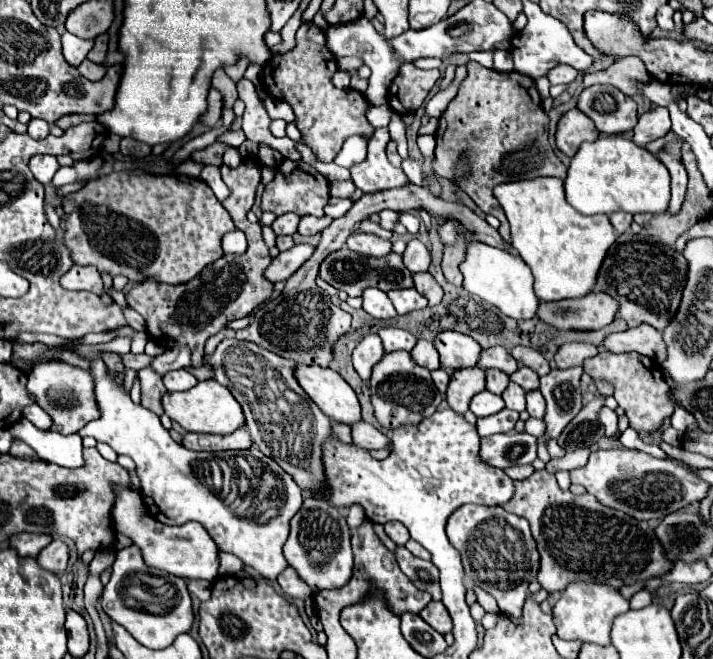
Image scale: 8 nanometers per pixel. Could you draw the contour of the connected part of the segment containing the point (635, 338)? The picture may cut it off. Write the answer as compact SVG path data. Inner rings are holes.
M640 323L638 327L622 331L622 333L610 333L604 339L602 347L612 353L636 351L636 353L652 357L658 363L664 361L666 357L666 345L662 341L662 333L648 323Z

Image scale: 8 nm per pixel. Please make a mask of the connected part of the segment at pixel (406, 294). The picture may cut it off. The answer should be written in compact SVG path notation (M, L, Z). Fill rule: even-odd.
M396 289L396 291L390 291L388 297L394 303L398 315L406 315L410 311L424 309L428 305L426 297L420 295L416 289Z

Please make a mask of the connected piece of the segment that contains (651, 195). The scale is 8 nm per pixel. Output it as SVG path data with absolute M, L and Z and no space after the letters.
M608 135L594 143L584 143L572 157L568 177L564 181L566 201L582 215L596 213L662 213L670 201L670 173L656 155L638 147L620 135Z

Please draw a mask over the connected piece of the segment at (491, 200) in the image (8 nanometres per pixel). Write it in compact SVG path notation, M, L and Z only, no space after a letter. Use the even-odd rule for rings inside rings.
M468 61L468 75L458 87L458 95L450 101L448 109L440 117L440 127L436 131L436 161L434 173L440 177L454 177L452 167L466 153L470 163L470 175L460 181L460 189L484 211L502 221L500 235L510 241L510 227L504 217L500 203L496 201L492 189L498 183L534 179L534 177L566 177L564 163L556 157L548 143L548 115L542 109L542 99L538 95L532 77L510 71L500 73L496 69L486 69L476 61Z

